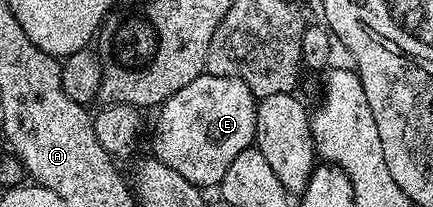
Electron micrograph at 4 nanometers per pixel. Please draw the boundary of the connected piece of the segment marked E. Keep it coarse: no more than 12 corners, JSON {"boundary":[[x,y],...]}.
{"boundary":[[207,71],[159,106],[154,155],[219,186],[258,98]]}

